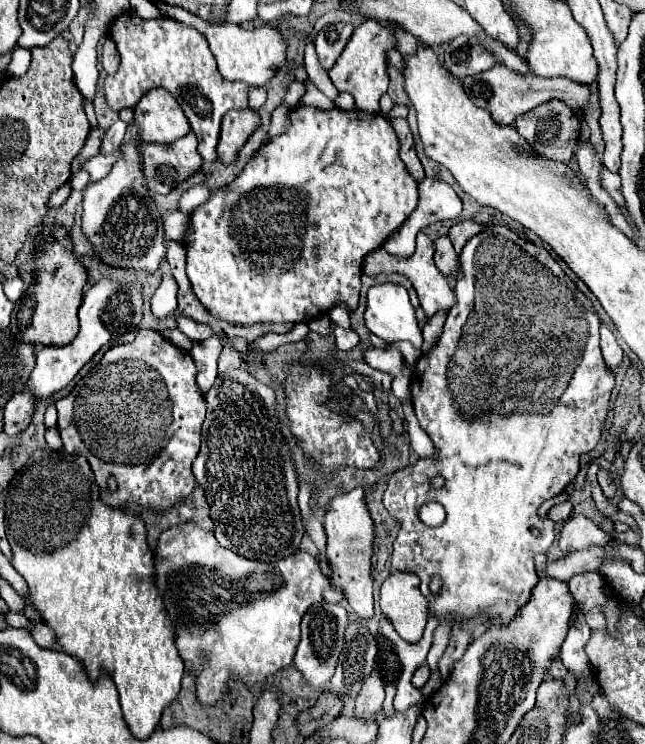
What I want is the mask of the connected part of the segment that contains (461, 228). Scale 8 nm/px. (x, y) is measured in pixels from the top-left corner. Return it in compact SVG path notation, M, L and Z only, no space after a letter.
M461 220L461 222L453 224L451 230L449 230L449 240L451 240L455 252L459 254L459 252L463 250L465 242L467 242L471 236L479 234L481 230L483 230L483 226L477 224L477 222L473 222L473 220Z

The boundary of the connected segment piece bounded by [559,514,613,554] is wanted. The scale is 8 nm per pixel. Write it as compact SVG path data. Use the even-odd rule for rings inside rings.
M573 514L573 516L561 528L559 548L563 550L563 554L573 552L573 550L579 550L579 548L587 548L591 544L613 540L609 534L605 534L589 518L585 518L581 514ZM573 516L577 516L577 518L573 518Z

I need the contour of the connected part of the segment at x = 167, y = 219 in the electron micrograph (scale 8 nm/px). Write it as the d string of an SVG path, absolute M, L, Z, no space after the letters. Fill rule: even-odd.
M161 210L161 216L163 216L163 228L165 228L167 240L183 242L183 236L185 236L185 232L189 228L189 216L179 214L177 210L173 210L173 212Z

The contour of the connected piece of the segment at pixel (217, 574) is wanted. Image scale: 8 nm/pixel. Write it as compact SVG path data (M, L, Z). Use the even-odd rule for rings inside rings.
M177 524L159 536L155 548L155 586L163 598L167 616L175 630L175 644L187 668L195 674L197 698L205 706L215 706L229 694L229 680L241 680L247 688L265 682L269 676L293 664L299 642L299 624L307 608L315 602L337 604L343 594L329 586L317 560L307 552L293 554L279 562L245 560L231 550L219 548L213 532L193 524Z

